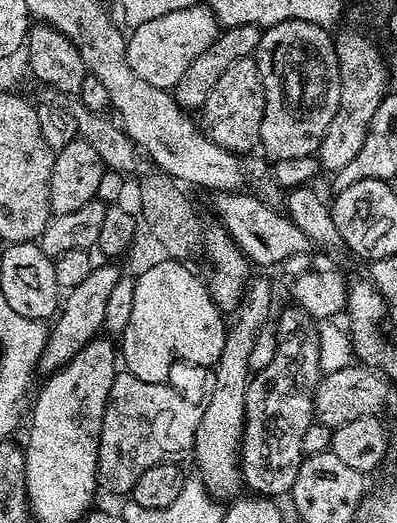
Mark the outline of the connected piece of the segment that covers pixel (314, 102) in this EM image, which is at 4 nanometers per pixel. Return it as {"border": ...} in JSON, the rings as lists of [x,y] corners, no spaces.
{"border":[[[286,20],[263,29],[263,37],[253,59],[261,74],[265,94],[259,144],[272,161],[316,155],[321,138],[325,138],[325,130],[329,130],[329,122],[333,122],[333,114],[337,114],[337,106],[341,102],[341,78],[335,53],[335,40],[331,35],[328,29],[313,22],[300,20]]]}

